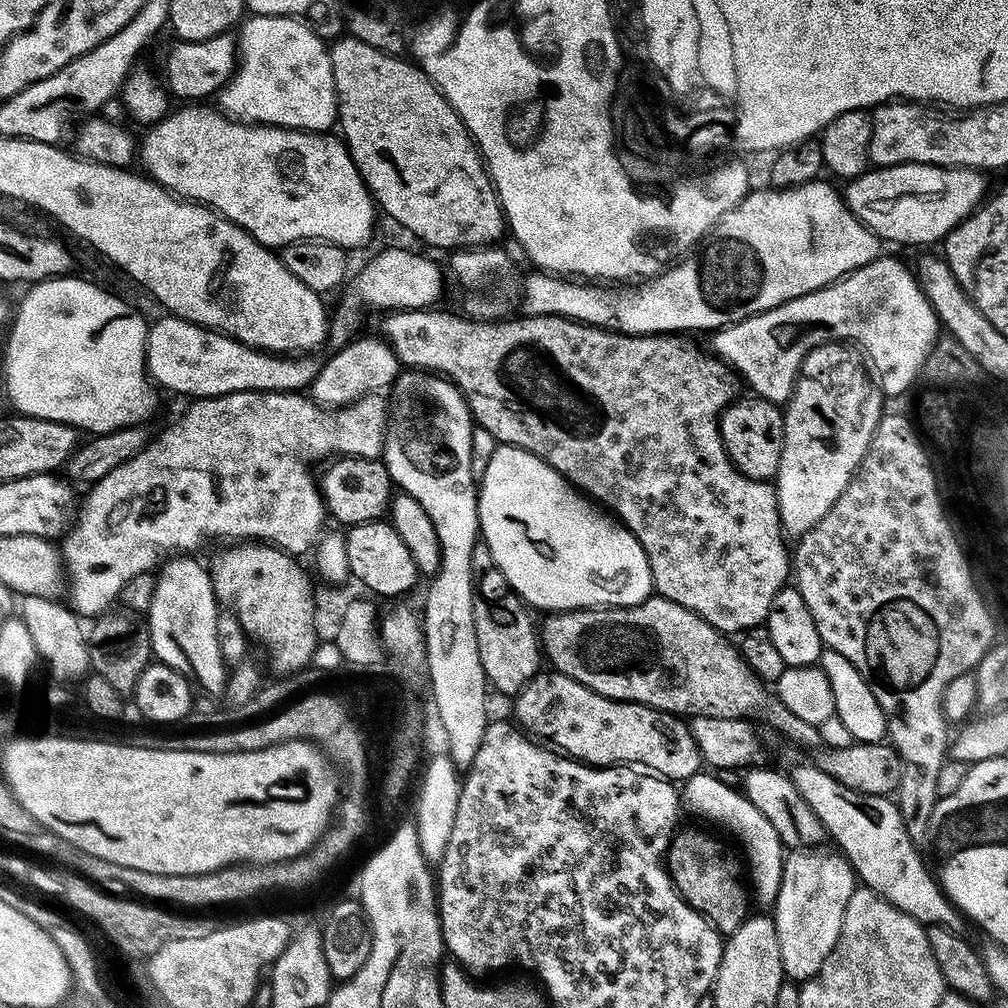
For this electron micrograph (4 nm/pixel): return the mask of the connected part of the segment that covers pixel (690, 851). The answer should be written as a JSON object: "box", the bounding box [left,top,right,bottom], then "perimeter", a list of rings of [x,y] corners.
{"box":[666,828,750,934],"perimeter":[[[683,828],[668,843],[666,867],[670,878],[680,897],[691,908],[701,912],[716,927],[717,932],[731,934],[750,915],[750,888],[742,875],[741,861],[738,856],[736,861],[735,854],[715,836],[715,831],[712,833],[703,832],[700,828]]]}

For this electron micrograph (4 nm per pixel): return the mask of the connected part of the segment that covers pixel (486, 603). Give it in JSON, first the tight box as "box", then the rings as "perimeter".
{"box":[474,586,542,697],"perimeter":[[[507,586],[492,588],[488,593],[474,598],[474,626],[478,630],[478,654],[482,658],[482,670],[493,689],[515,697],[530,683],[542,668],[542,644],[538,632],[532,629],[529,609],[519,596]]]}

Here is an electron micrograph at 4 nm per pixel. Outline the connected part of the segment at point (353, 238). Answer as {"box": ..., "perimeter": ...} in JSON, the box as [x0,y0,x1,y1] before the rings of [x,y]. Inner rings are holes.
{"box":[144,106,378,250],"perimeter":[[[180,106],[177,112],[169,114],[165,120],[160,120],[148,132],[144,140],[144,164],[148,167],[147,175],[151,177],[162,188],[183,198],[200,205],[207,205],[218,212],[230,223],[242,227],[268,249],[280,250],[285,245],[296,243],[296,241],[323,241],[325,245],[335,245],[340,250],[345,248],[360,248],[372,236],[372,223],[378,215],[378,205],[368,191],[368,185],[356,169],[356,163],[352,161],[352,153],[348,151],[348,145],[339,135],[332,136],[328,132],[301,132],[298,128],[277,128],[271,124],[253,124],[241,122],[235,118],[229,118],[223,111],[212,108],[200,108],[204,106]]]}

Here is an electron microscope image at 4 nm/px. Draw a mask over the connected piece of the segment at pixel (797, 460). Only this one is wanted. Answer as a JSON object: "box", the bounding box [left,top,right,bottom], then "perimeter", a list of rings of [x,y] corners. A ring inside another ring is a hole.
{"box":[774,369,884,538],"perimeter":[[[799,369],[783,411],[783,452],[774,478],[785,535],[798,538],[814,527],[840,497],[868,452],[884,410],[868,376],[862,380],[860,390],[860,396],[848,396],[840,388],[822,384]]]}

